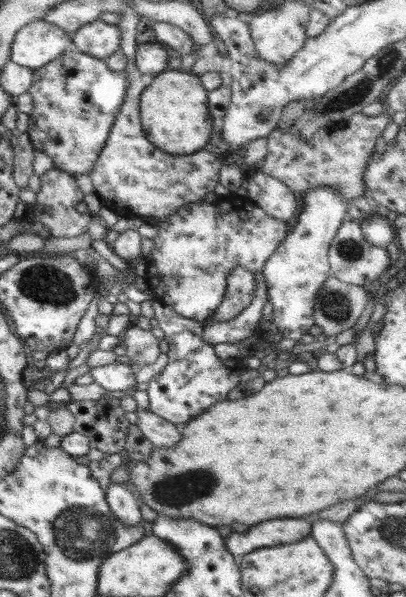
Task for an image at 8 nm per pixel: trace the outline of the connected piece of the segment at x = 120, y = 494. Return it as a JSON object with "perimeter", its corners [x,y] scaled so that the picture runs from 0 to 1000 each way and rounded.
{"perimeter":[[[278,809],[261,821],[261,838],[276,861],[305,878],[305,881],[335,881],[350,878],[345,841],[330,827],[320,826],[300,809]]]}

